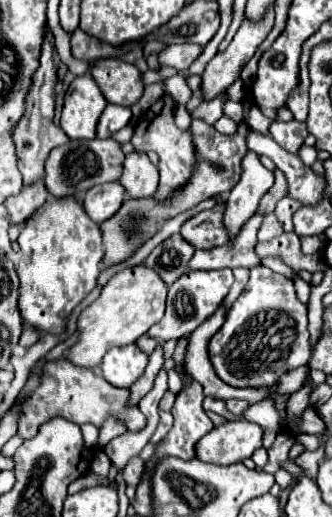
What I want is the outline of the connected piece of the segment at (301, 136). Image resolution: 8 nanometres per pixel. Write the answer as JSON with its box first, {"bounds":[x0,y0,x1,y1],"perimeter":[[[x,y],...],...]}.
{"bounds":[270,120,308,154],"perimeter":[[[278,120],[278,122],[272,122],[270,134],[278,146],[282,146],[284,150],[288,150],[292,154],[298,154],[300,146],[304,144],[304,140],[308,136],[308,130],[306,130],[306,122],[298,122],[298,120],[280,122]]]}

